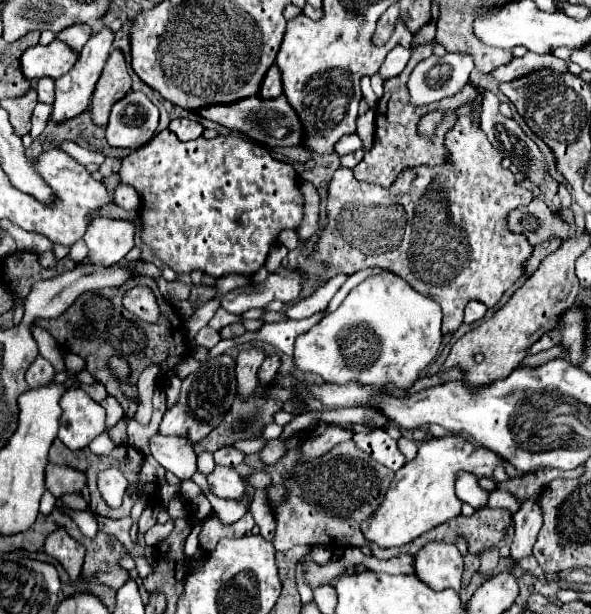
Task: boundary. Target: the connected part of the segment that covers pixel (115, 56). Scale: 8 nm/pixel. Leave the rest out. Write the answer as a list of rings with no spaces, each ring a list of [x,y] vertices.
[[[113,49],[109,53],[105,69],[101,71],[101,77],[99,77],[93,97],[91,97],[91,105],[89,105],[91,121],[99,127],[105,127],[113,103],[119,101],[121,97],[125,97],[129,93],[129,89],[131,89],[131,77],[129,77],[123,53]]]

